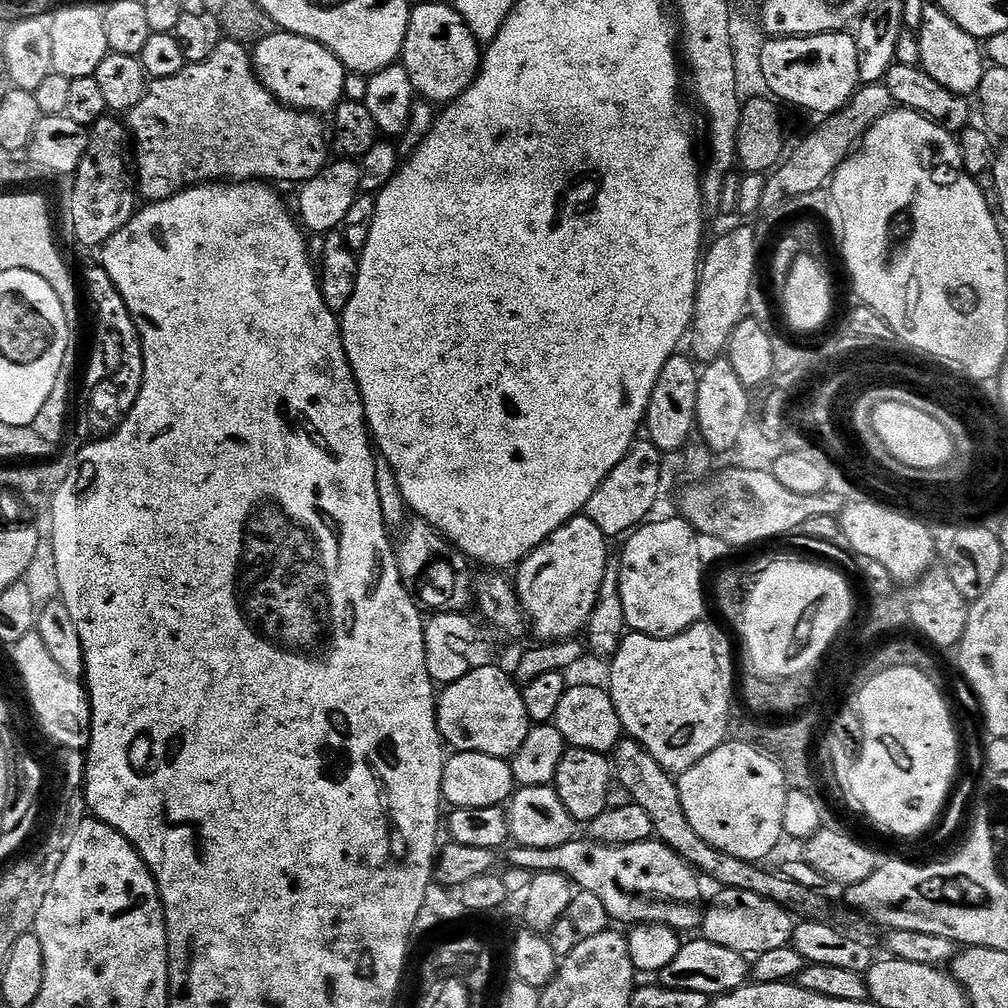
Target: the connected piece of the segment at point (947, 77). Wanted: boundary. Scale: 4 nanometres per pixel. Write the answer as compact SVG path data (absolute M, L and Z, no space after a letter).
M929 6L924 12L924 21L918 27L918 47L920 46L919 67L924 69L934 82L946 86L959 96L971 97L979 93L980 83L984 77L986 56L982 51L981 41L976 37L966 34L962 26L958 26L949 16L935 6Z

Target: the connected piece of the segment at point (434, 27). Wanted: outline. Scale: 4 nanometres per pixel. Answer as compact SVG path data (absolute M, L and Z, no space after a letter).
M451 3L416 4L404 39L402 63L410 76L412 91L421 101L447 106L459 98L480 72L482 45Z

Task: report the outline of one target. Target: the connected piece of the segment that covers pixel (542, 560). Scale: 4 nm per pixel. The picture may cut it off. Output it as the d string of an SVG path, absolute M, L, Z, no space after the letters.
M583 514L575 516L573 520L566 521L563 526L558 530L554 530L550 534L550 538L546 538L536 547L534 551L527 556L524 560L520 561L518 567L514 572L514 587L516 589L516 597L520 600L520 608L524 612L524 618L527 627L530 632L533 632L537 636L537 641L540 642L551 642L551 641L562 641L570 640L577 637L580 633L585 631L585 624L590 618L591 611L594 608L594 604L598 599L598 590L600 584L602 584L603 575L606 574L606 568L610 563L610 557L608 557L608 544L610 544L609 537L602 534L602 530L598 530L598 526L594 526L594 522L590 522L590 518Z

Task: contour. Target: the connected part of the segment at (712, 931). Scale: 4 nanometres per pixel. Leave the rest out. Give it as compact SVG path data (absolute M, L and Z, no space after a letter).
M721 887L712 901L707 901L702 912L703 939L714 942L714 946L726 946L726 950L759 954L766 950L778 950L792 938L794 916L780 905L748 890Z

